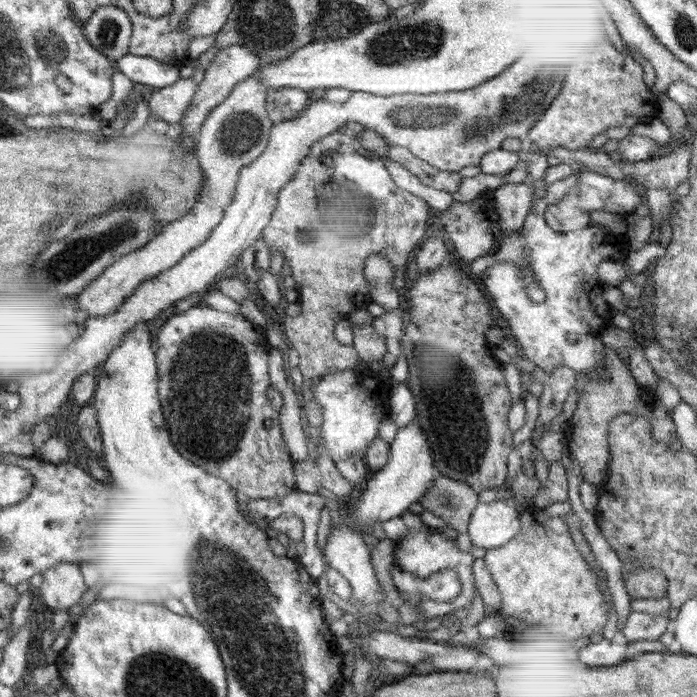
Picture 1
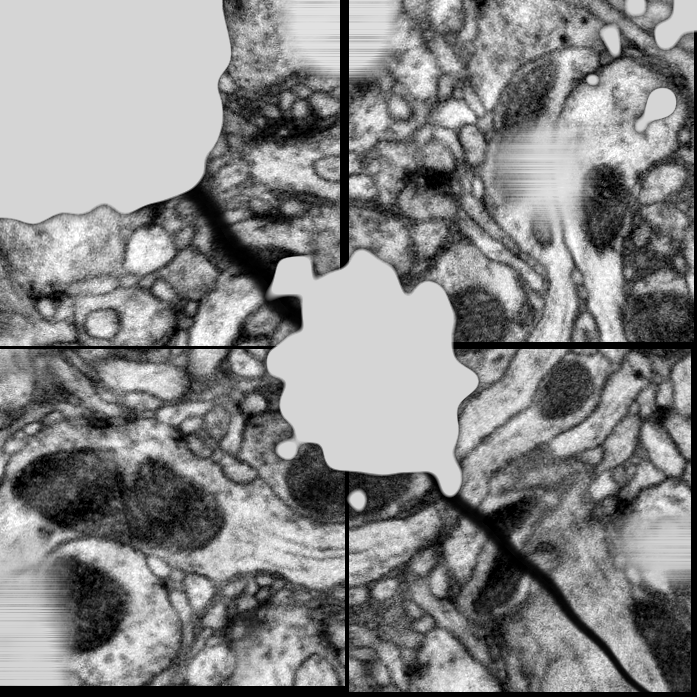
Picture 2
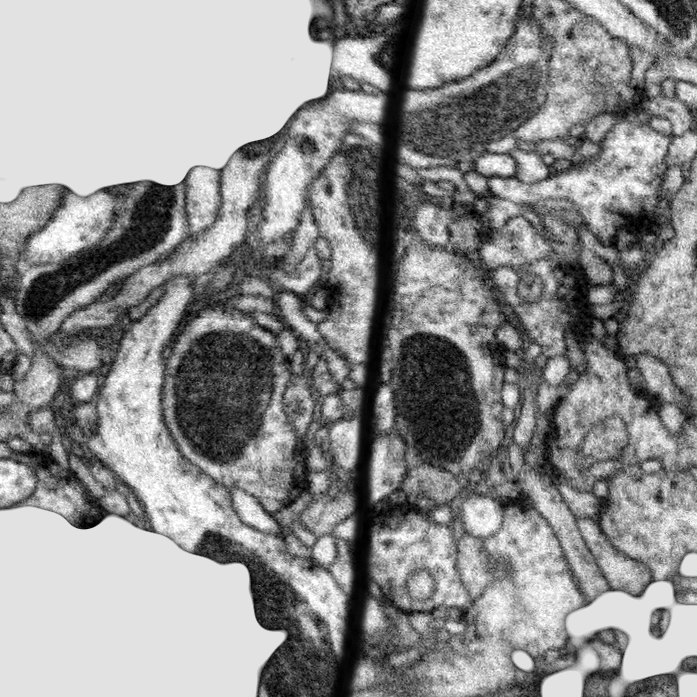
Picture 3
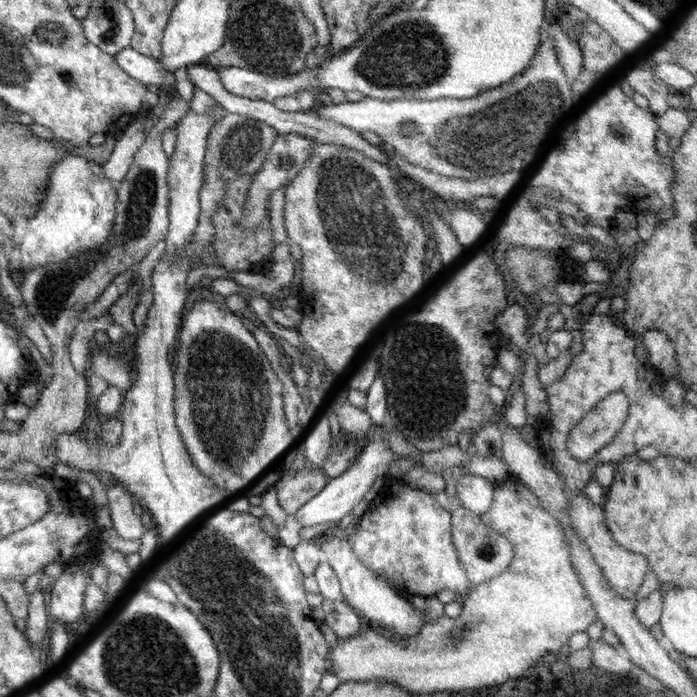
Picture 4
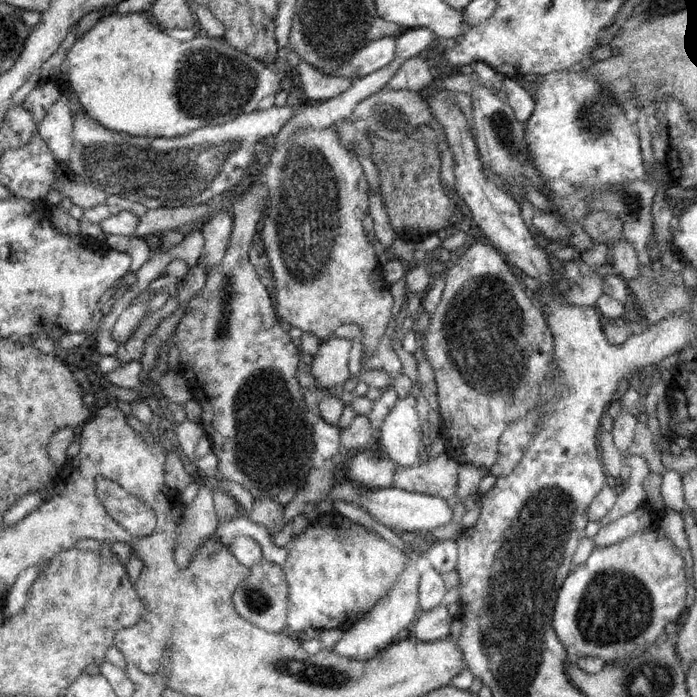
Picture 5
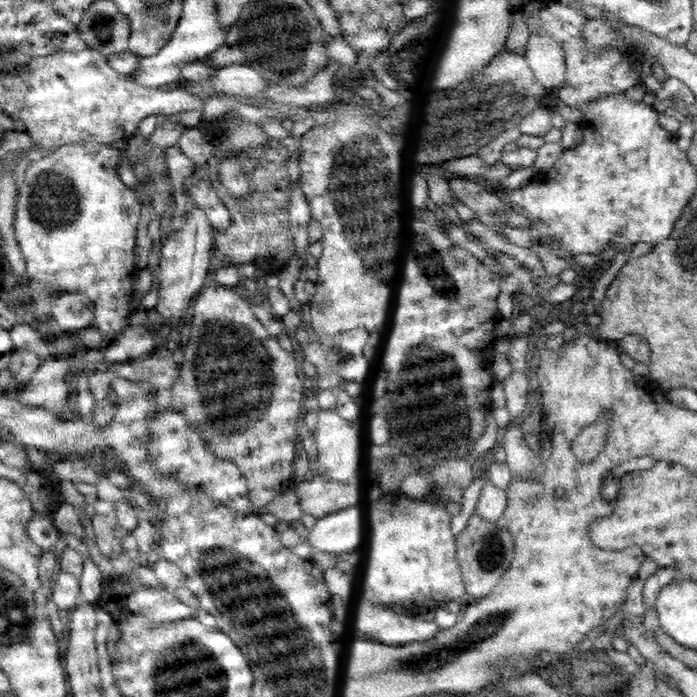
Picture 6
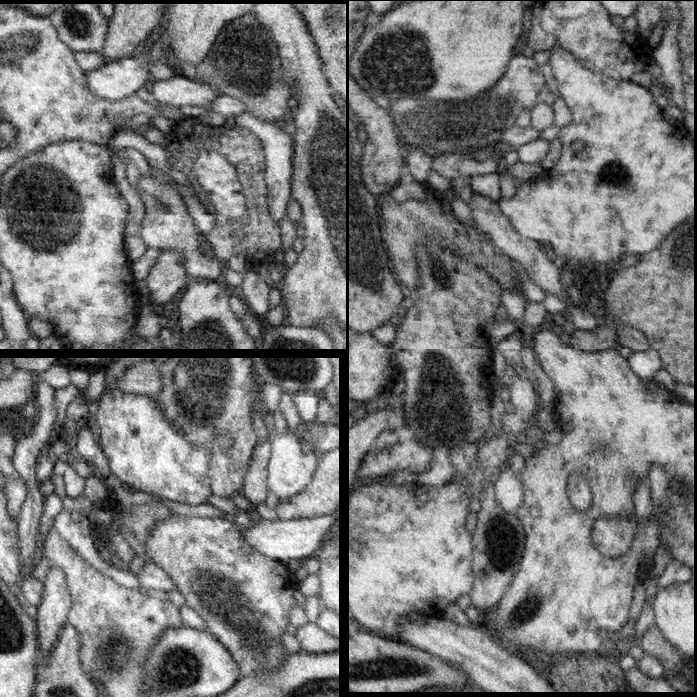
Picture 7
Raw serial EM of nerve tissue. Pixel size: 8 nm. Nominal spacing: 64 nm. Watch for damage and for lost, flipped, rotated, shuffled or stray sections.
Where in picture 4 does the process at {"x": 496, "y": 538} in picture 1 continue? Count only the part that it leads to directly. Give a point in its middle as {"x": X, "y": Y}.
{"x": 476, "y": 494}

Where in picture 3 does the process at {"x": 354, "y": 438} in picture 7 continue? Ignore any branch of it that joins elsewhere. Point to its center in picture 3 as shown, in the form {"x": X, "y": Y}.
{"x": 320, "y": 517}

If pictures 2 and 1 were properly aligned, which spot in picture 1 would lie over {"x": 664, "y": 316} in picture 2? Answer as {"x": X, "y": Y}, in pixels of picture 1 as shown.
{"x": 271, "y": 21}

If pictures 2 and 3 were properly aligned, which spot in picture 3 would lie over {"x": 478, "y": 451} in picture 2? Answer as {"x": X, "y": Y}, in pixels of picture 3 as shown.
{"x": 244, "y": 223}

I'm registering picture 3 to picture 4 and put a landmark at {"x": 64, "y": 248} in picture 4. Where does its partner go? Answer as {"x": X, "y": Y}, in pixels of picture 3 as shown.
{"x": 61, "y": 256}

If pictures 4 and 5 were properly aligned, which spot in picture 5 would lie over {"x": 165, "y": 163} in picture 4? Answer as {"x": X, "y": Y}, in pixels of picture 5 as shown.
{"x": 472, "y": 113}

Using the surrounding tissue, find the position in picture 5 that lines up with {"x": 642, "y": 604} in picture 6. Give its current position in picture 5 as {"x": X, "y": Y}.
{"x": 129, "y": 685}

